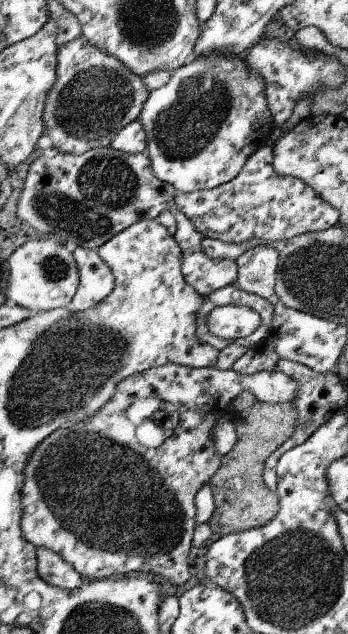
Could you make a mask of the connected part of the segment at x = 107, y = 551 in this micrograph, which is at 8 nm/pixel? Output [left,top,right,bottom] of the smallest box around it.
[20,364,298,585]

